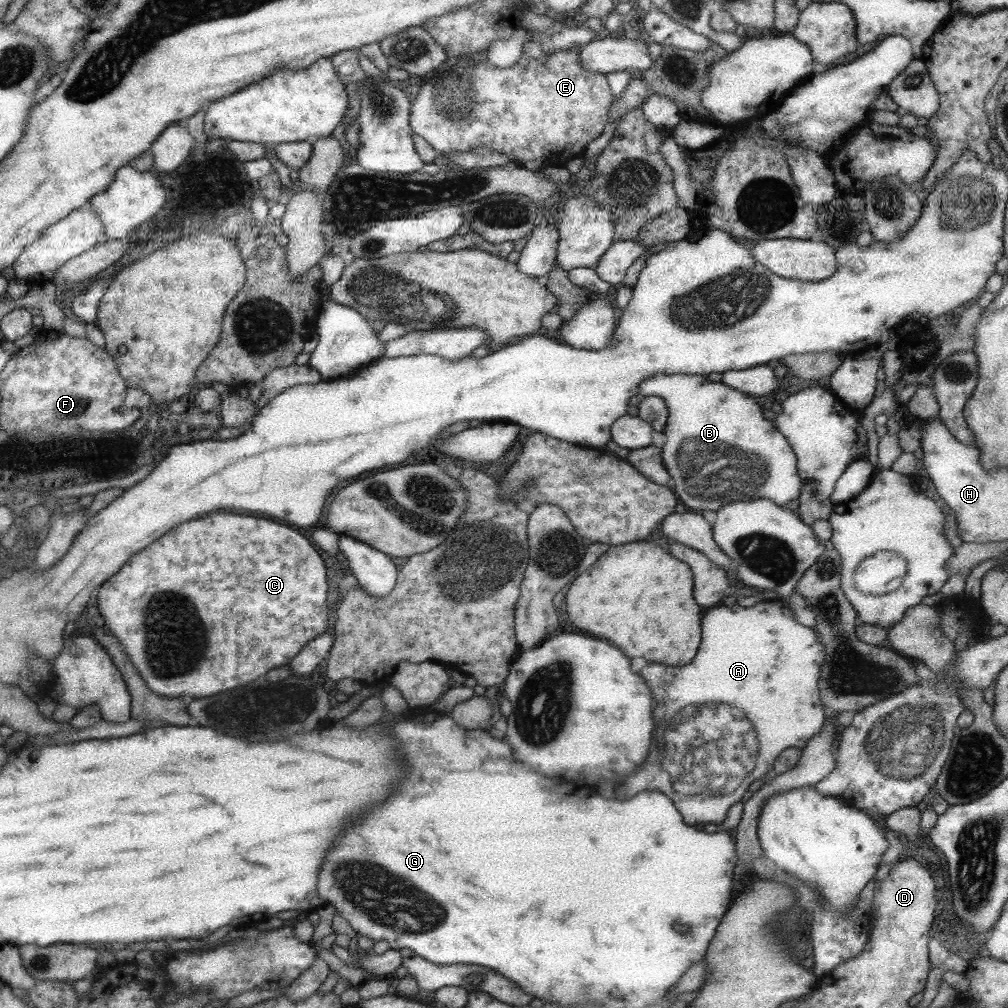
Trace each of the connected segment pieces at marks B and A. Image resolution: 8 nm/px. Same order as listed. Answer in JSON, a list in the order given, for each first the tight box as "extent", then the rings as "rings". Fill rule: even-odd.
[{"extent":[637,374,803,512],"rings":[[[701,374],[655,375],[639,383],[637,397],[661,398],[669,411],[666,426],[662,430],[665,442],[661,444],[662,461],[670,476],[672,489],[687,510],[700,512],[713,510],[735,501],[769,499],[777,506],[799,498],[803,485],[799,478],[797,460],[785,442],[786,437],[769,424],[759,406],[721,382],[705,380]]]},{"extent":[615,602,825,826],"rings":[[[760,602],[750,607],[741,607],[737,604],[733,606],[719,606],[709,610],[703,616],[703,646],[699,646],[699,650],[695,653],[693,660],[683,666],[665,666],[656,662],[648,662],[641,668],[641,676],[645,678],[647,686],[650,687],[651,694],[654,697],[653,712],[653,730],[651,730],[651,742],[647,751],[647,758],[639,769],[635,769],[631,775],[622,778],[619,790],[615,788],[615,798],[619,800],[627,800],[633,798],[635,794],[644,790],[662,791],[667,798],[671,800],[674,807],[677,808],[679,814],[682,815],[682,821],[689,826],[695,824],[720,824],[726,817],[727,811],[735,802],[741,802],[743,792],[750,790],[755,792],[763,782],[762,776],[771,771],[774,767],[775,759],[782,754],[783,750],[794,747],[803,749],[806,743],[819,732],[821,724],[823,724],[823,708],[819,702],[819,690],[817,690],[817,680],[819,680],[819,666],[823,662],[825,650],[822,643],[819,642],[818,635],[812,628],[803,628],[802,624],[797,624],[795,615],[787,606],[773,606],[767,602]]]}]

